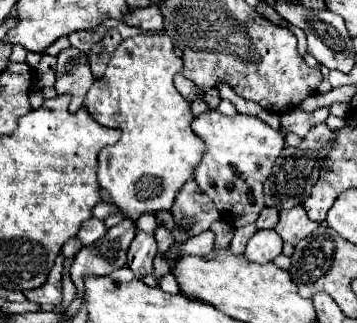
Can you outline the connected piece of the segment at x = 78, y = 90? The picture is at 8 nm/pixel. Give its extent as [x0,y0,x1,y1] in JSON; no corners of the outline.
[55,48,95,112]

